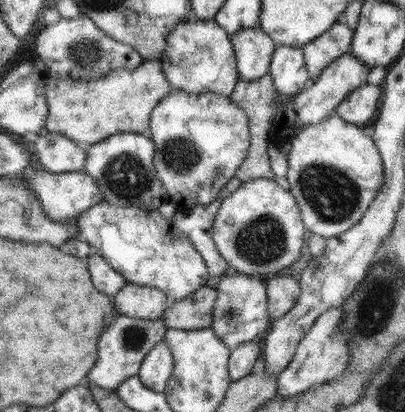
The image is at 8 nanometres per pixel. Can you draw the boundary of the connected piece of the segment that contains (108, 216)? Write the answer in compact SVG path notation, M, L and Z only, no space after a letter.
M102 201L82 212L76 225L77 240L96 247L97 254L118 268L130 284L157 287L172 300L181 300L206 286L209 273L204 259L194 249L192 241L177 231L158 210L115 207Z

